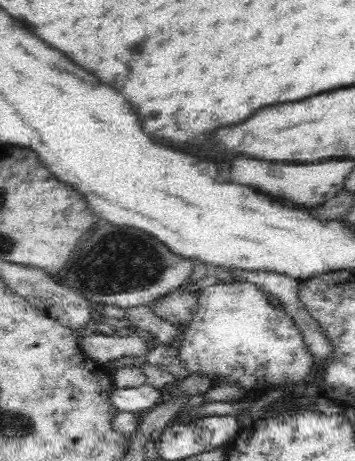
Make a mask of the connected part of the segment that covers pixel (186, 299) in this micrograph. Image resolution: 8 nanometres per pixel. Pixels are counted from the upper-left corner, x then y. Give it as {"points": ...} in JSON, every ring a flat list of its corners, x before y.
{"points":[[196,291,168,293,154,303,154,311,158,317,174,323,174,326,182,327,186,319,191,319,196,311]]}

